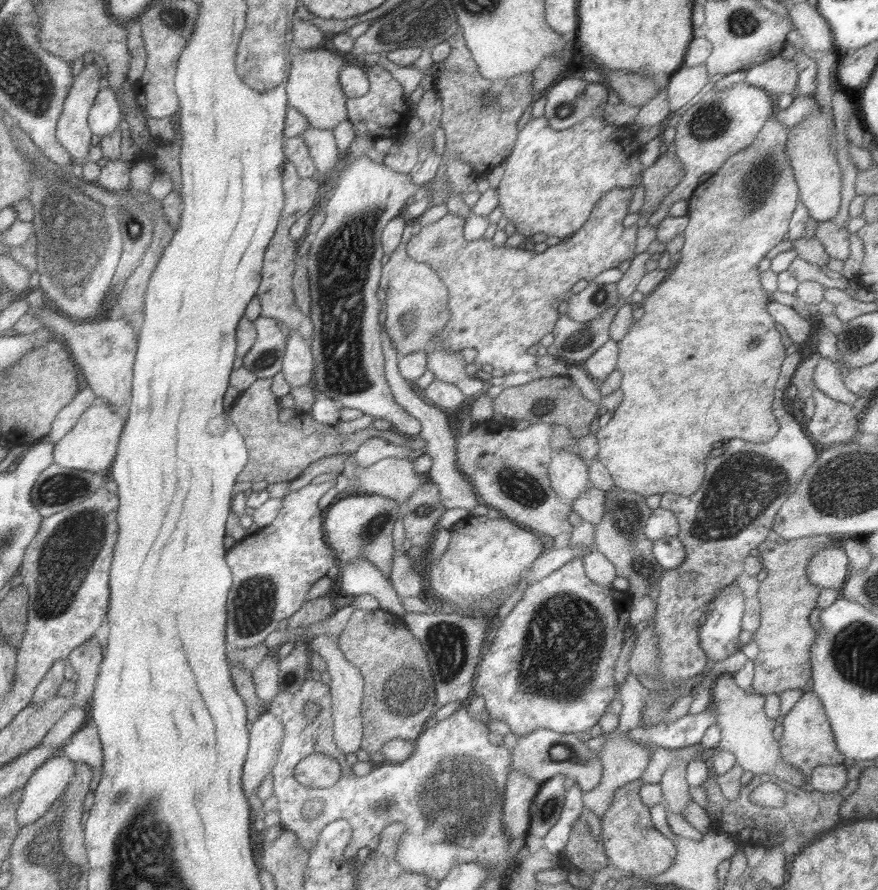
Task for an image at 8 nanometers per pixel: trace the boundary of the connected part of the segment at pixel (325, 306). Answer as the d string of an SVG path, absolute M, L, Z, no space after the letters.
M361 156L355 158L349 166L349 158L341 158L339 168L335 170L335 176L329 180L329 194L319 206L325 212L325 220L321 228L311 234L309 254L307 262L301 264L309 272L309 286L311 286L311 356L315 362L313 372L313 390L321 396L333 398L339 402L341 408L357 408L363 414L373 416L373 420L383 418L391 424L393 432L399 436L405 436L409 440L417 438L421 432L421 422L411 416L391 394L389 384L385 382L385 358L381 348L381 328L379 326L379 310L383 308L375 296L379 284L381 284L381 270L383 266L379 260L385 256L381 246L381 236L385 226L399 216L401 208L405 208L411 200L415 200L421 192L417 184L411 184L409 174L397 174L385 164L375 164L373 158Z

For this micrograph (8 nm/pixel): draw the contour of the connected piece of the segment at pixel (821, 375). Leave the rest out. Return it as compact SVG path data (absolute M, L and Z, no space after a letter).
M827 358L817 360L815 372L813 372L813 382L815 382L817 390L825 392L833 400L843 402L847 406L853 406L853 402L857 402L861 398L861 396L857 396L857 394L847 390L843 374L841 374L841 368L833 360L827 360Z

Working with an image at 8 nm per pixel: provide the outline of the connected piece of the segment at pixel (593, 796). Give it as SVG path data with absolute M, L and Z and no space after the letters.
M615 728L613 732L605 734L605 742L601 746L601 750L597 750L597 756L599 756L599 762L601 762L601 768L603 768L603 776L601 776L601 782L597 788L589 790L589 792L583 792L583 808L587 808L593 816L601 818L605 814L605 810L609 808L611 804L611 798L613 798L613 792L639 780L651 760L651 754L655 752L657 746L649 744L649 742L639 742L629 736L629 730L625 732L619 732L619 728Z

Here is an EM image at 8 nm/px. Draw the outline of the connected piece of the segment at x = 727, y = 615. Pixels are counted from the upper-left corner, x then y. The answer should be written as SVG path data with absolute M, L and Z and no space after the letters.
M729 584L709 606L705 624L699 628L699 644L709 660L725 660L737 650L737 636L745 612L745 598L739 586Z

